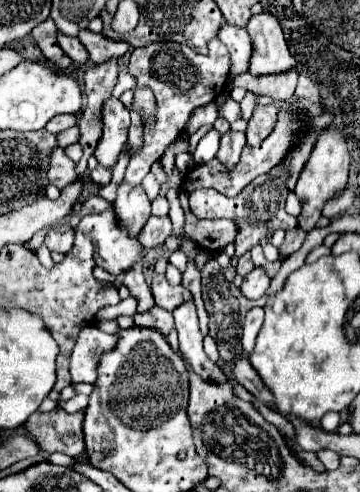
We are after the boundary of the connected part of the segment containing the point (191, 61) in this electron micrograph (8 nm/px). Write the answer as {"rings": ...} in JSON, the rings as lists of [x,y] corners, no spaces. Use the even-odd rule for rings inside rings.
{"rings":[[[217,37],[209,41],[207,55],[199,55],[187,45],[177,45],[177,43],[153,43],[135,49],[131,53],[127,71],[135,77],[137,87],[147,87],[153,91],[157,109],[153,113],[153,127],[143,133],[143,147],[137,153],[133,153],[123,183],[139,185],[143,181],[151,165],[161,159],[167,145],[171,145],[183,133],[191,113],[197,107],[211,103],[221,93],[223,85],[229,79],[229,69],[231,69],[231,57],[227,53],[227,47]]]}

